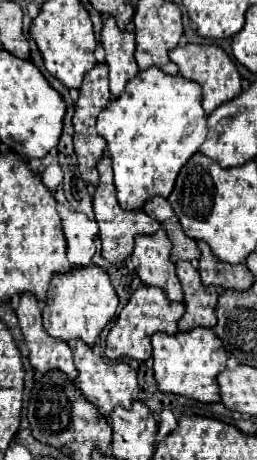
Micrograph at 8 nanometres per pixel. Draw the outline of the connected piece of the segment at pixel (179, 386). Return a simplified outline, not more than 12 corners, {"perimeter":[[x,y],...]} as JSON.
{"perimeter":[[212,328],[152,336],[162,392],[220,402],[228,354]]}

